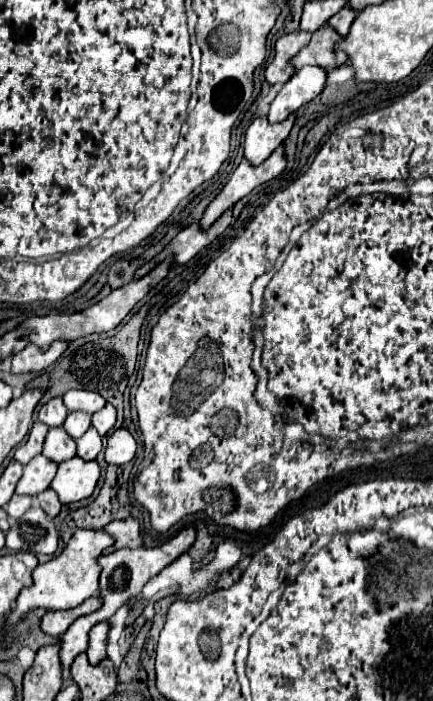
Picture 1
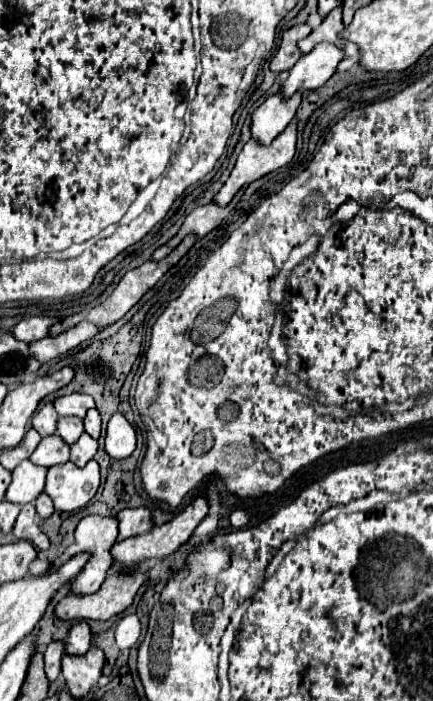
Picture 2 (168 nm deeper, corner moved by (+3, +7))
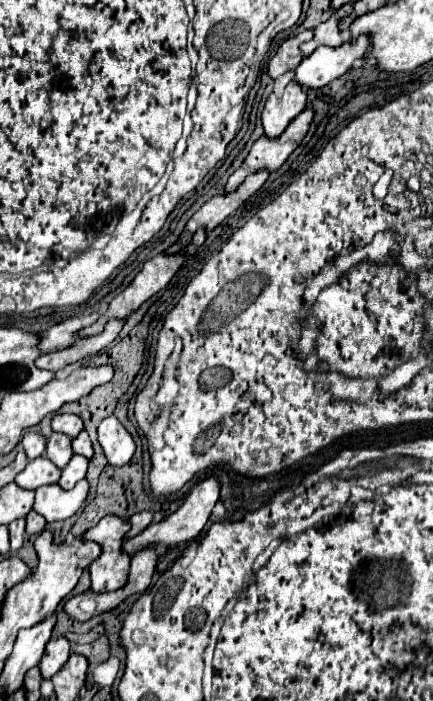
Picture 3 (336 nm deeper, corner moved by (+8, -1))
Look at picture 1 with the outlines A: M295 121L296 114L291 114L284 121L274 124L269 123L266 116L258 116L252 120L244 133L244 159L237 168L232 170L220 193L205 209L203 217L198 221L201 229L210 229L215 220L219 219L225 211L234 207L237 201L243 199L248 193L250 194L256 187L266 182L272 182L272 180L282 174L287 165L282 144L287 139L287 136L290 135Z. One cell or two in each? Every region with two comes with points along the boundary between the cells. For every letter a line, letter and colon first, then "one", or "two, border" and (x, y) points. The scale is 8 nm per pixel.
A: two, border (281, 146), (259, 164), (250, 164), (244, 157)

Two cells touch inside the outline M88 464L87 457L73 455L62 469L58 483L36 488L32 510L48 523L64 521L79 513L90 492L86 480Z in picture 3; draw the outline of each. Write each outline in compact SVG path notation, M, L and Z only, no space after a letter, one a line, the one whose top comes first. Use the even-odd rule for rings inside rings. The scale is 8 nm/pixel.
M73 455L69 463L61 471L58 484L65 490L71 490L79 480L86 478L89 459L82 455Z
M86 478L79 480L71 490L65 490L58 483L43 485L35 490L32 510L48 523L67 520L86 505L89 486Z

